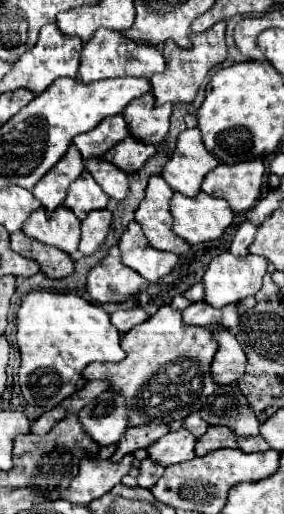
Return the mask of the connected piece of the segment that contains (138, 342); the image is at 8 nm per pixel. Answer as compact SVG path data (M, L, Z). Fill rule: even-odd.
M162 305L148 321L134 327L132 331L122 335L122 349L126 351L126 357L120 363L90 363L86 371L82 373L86 379L106 379L110 385L124 393L126 405L132 407L128 411L130 425L144 425L144 423L170 423L176 419L188 417L192 411L198 411L202 403L206 403L206 397L212 395L218 387L212 379L212 357L216 353L218 343L214 341L212 325L210 327L196 327L182 323L182 311L172 309L170 305Z

